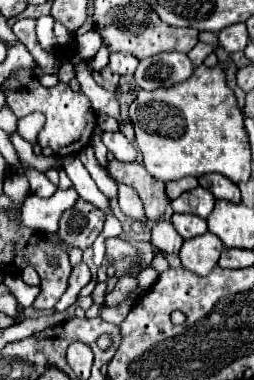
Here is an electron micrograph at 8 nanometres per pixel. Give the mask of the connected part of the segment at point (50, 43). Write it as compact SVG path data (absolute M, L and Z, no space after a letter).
M40 16L38 18L38 40L46 52L54 52L56 48L56 36L54 36L54 18L52 16Z

